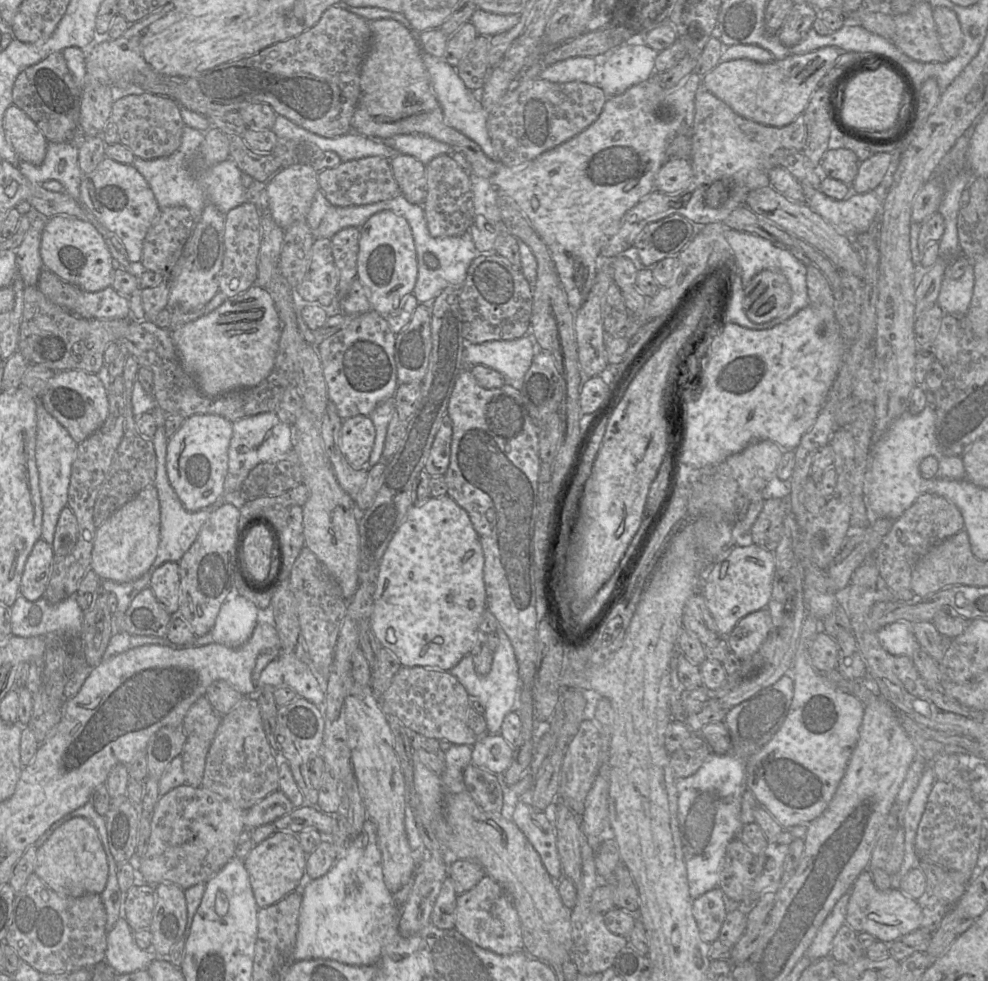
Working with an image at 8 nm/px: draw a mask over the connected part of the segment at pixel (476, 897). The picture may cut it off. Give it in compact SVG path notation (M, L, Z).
M485 875L471 890L457 897L455 928L477 946L498 955L524 950L520 919L507 891Z

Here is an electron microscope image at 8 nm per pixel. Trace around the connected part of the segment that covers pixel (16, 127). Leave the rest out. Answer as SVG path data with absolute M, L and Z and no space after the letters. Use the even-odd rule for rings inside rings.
M12 103L4 113L2 125L6 139L20 161L35 165L43 162L48 141L24 111Z

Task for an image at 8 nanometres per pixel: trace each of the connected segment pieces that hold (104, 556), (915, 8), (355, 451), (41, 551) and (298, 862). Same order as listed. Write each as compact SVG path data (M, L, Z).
M149 485L114 511L96 529L91 553L90 569L101 580L133 581L151 567L160 537L160 508L157 490Z
M915 3L906 13L894 15L894 22L893 43L909 58L924 63L943 63L949 59L941 47L933 19L933 7L929 3Z
M356 415L343 421L340 430L340 445L343 454L353 468L366 468L376 430L369 416Z
M39 538L24 565L19 591L29 601L37 601L44 596L52 574L53 548Z
M277 831L258 845L254 845L244 860L256 903L259 908L271 906L292 891L301 889L306 880L307 853L297 834Z

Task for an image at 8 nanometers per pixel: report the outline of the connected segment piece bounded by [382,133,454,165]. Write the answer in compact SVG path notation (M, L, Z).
M418 133L399 134L382 141L399 154L411 155L424 165L427 165L438 155L451 155L454 151L450 145Z

